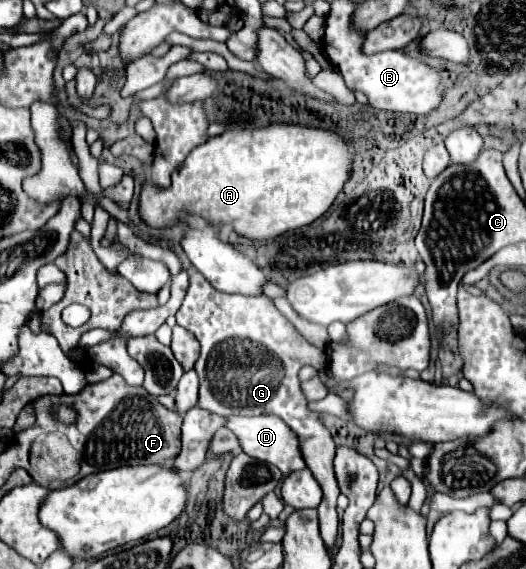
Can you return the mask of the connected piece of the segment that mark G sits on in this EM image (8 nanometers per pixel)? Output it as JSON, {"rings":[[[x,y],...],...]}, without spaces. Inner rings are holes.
{"rings":[[[191,270],[189,272],[189,288],[187,296],[177,312],[177,324],[189,330],[201,344],[201,356],[195,364],[195,370],[199,374],[201,386],[199,386],[199,408],[209,410],[219,416],[261,416],[261,414],[273,414],[279,416],[297,436],[301,442],[301,452],[305,458],[307,468],[313,472],[317,482],[323,488],[323,500],[317,506],[319,512],[319,530],[321,538],[325,542],[327,552],[333,550],[337,532],[339,532],[339,516],[337,516],[337,496],[339,486],[335,482],[333,472],[333,458],[335,458],[335,442],[331,432],[323,426],[317,412],[311,412],[307,408],[307,398],[301,392],[299,386],[299,370],[305,364],[327,364],[327,356],[323,350],[309,344],[295,326],[273,306],[273,302],[267,296],[241,296],[241,294],[225,294],[215,290],[201,272]]]}

